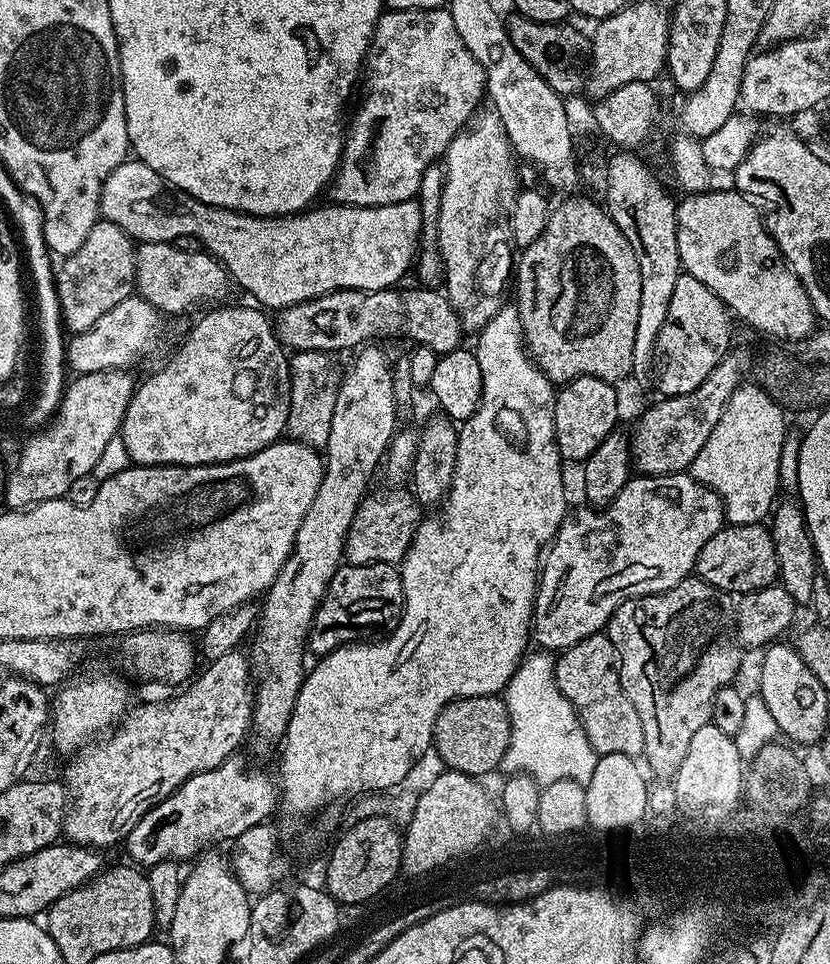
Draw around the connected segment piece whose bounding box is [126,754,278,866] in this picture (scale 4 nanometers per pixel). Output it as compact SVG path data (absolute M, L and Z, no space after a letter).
M233 754L229 756L226 762L222 762L222 766L218 766L214 770L206 770L202 774L194 774L186 783L179 788L176 792L171 792L168 797L160 801L160 803L154 805L149 812L140 817L140 821L134 826L134 830L130 830L128 839L126 841L126 847L128 847L128 856L133 865L136 866L151 866L156 863L166 862L167 860L173 860L177 862L184 862L184 860L191 861L193 858L200 855L201 852L211 849L213 846L220 846L223 840L227 842L234 842L242 834L246 834L246 830L250 830L250 826L258 826L265 823L269 819L268 815L271 814L275 808L278 808L278 784L268 772L259 772L256 768L247 768L242 761L239 760L239 755Z

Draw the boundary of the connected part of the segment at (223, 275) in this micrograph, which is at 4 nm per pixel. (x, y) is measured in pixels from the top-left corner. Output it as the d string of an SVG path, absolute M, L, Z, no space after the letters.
M150 242L149 244L140 244L136 249L136 287L135 291L150 306L154 306L162 314L168 312L188 312L191 308L196 308L199 304L208 304L204 306L216 306L221 303L220 300L228 292L230 277L224 269L224 265L214 256L209 256L207 252L187 252L182 250L176 243L167 244L166 242Z

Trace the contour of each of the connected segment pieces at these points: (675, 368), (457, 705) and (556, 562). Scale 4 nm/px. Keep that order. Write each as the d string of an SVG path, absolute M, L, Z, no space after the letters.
M682 274L674 286L674 295L670 297L670 310L666 310L666 322L662 322L662 330L658 330L656 343L656 370L654 373L655 391L660 391L661 397L681 396L690 394L706 382L706 374L718 366L718 362L730 351L732 340L732 322L727 305L714 294L709 287L690 275Z
M499 695L475 696L450 702L438 714L432 743L445 769L467 776L484 778L487 772L499 769L504 763L510 740L510 718Z
M675 472L669 476L633 475L617 497L604 507L583 507L578 509L577 512L576 509L569 511L564 521L560 523L556 537L552 539L552 543L543 553L538 573L536 601L532 607L532 631L530 636L537 649L547 650L552 654L559 653L565 648L582 642L582 638L603 633L608 627L609 618L614 614L614 610L618 610L618 606L622 606L622 602L633 600L635 596L649 596L650 594L665 592L674 586L678 586L678 582L689 579L693 575L696 559L702 550L702 546L706 546L706 542L710 542L710 538L714 538L714 534L718 534L718 530L725 527L726 524L724 503L720 500L718 493L712 488L700 484L691 474L683 472Z

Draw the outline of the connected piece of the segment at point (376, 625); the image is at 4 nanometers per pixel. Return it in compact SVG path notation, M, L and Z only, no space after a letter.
M345 563L328 583L326 594L316 608L306 648L313 657L328 656L343 644L354 644L377 634L387 634L404 613L404 591L399 567L395 564Z

